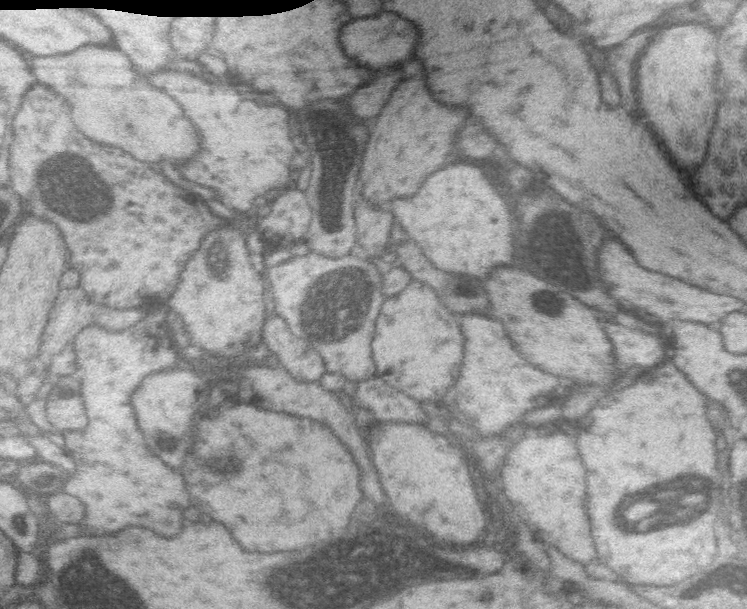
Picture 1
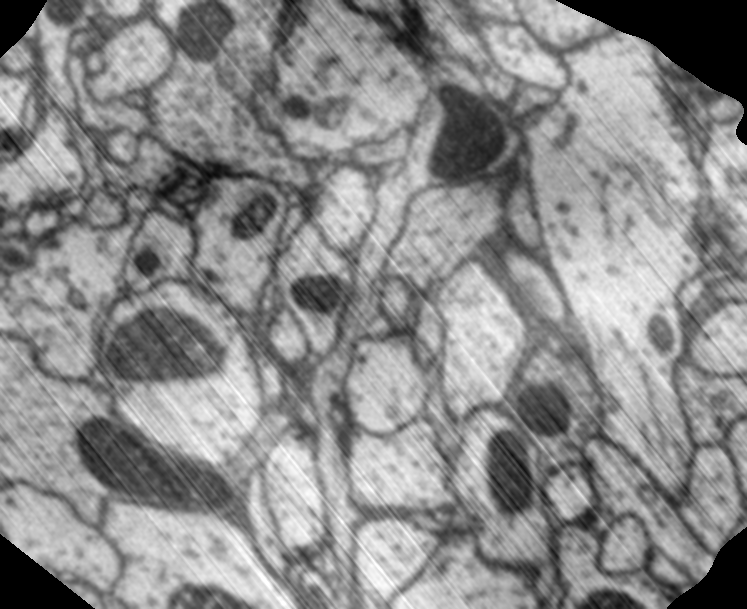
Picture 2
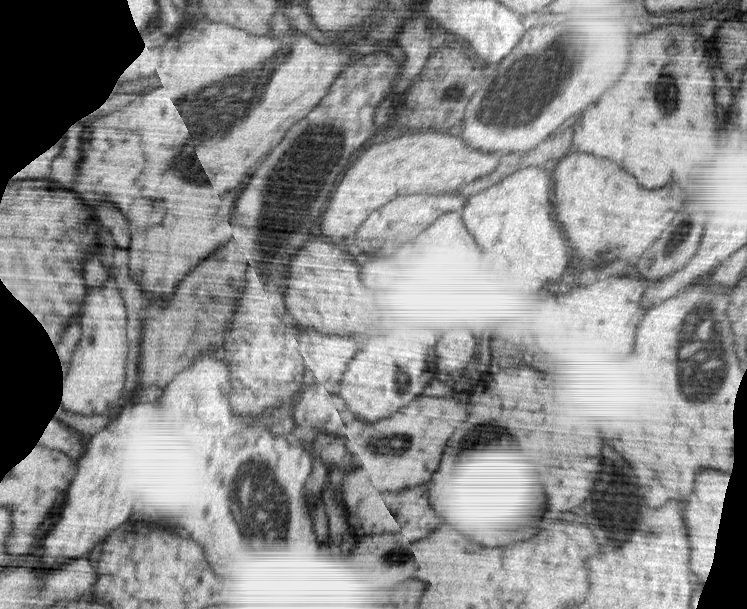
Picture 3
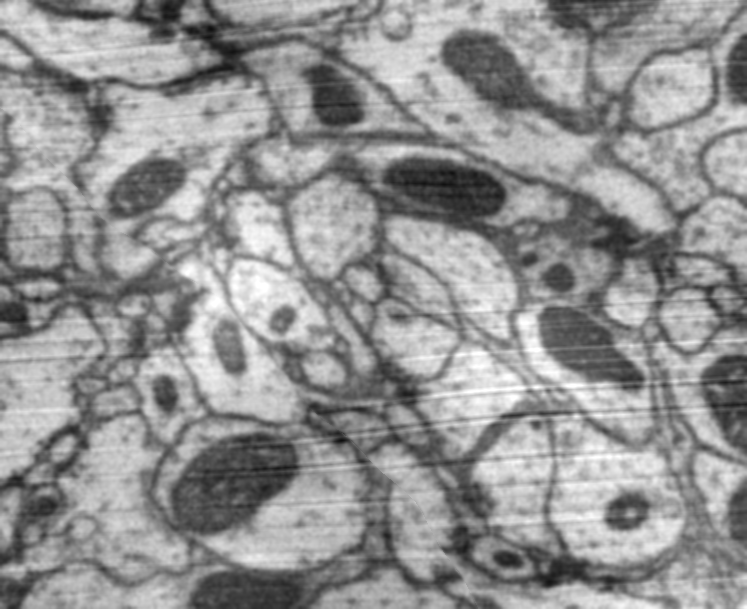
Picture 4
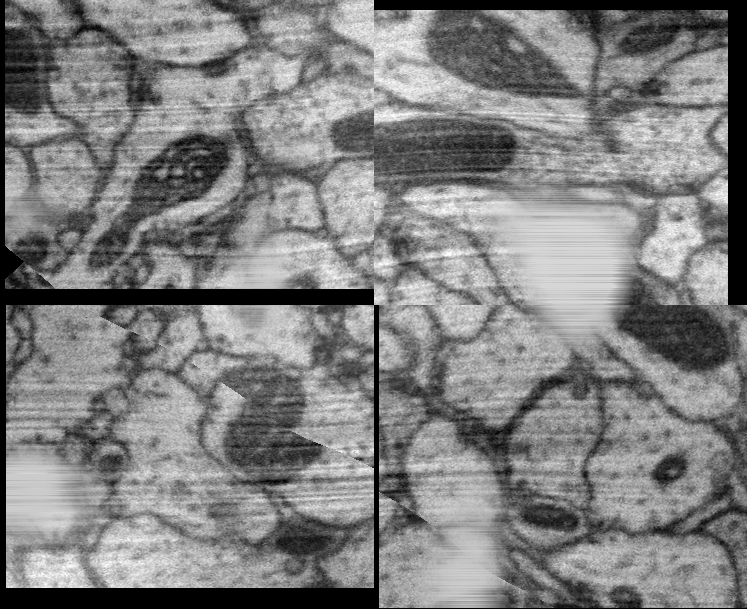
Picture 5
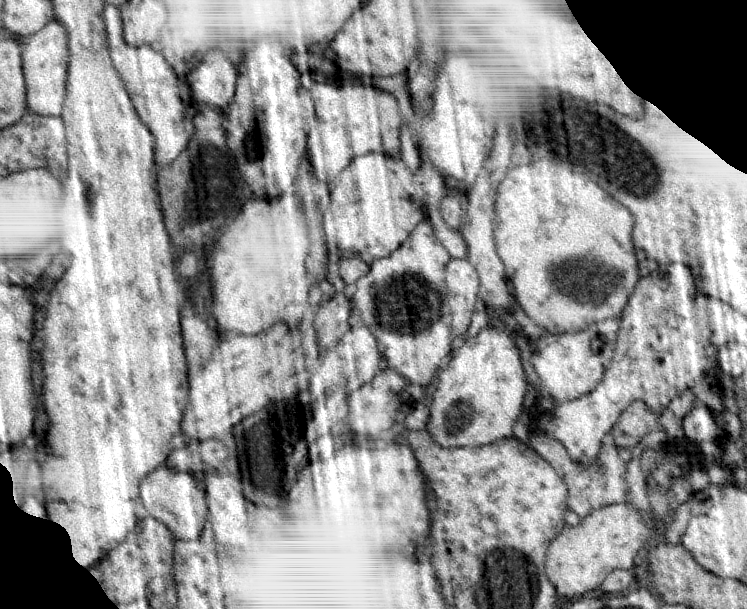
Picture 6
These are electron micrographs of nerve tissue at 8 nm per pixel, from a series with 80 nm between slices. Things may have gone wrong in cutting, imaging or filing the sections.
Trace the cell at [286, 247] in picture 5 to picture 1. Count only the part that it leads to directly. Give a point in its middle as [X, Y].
[338, 301]

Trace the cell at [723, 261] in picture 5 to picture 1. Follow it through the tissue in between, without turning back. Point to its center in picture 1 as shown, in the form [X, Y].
[742, 336]

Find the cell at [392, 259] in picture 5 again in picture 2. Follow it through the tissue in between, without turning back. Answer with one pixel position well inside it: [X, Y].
[394, 301]

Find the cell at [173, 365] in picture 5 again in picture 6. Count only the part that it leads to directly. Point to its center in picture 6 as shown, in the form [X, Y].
[636, 421]

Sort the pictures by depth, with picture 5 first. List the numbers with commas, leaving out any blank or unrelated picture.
5, 3, 4, 2, 6, 1

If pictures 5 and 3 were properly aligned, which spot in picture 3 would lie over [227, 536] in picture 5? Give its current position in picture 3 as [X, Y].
[595, 578]

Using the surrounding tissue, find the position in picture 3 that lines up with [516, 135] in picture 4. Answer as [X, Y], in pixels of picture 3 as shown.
[280, 100]

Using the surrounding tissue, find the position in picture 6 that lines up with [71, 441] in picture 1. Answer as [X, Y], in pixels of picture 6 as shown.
[661, 397]

